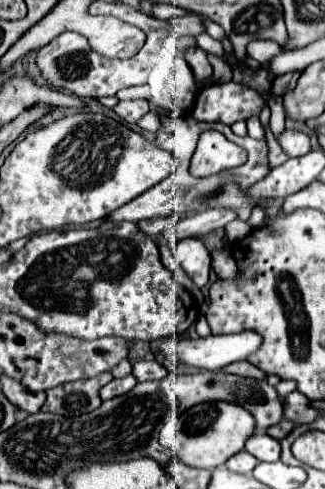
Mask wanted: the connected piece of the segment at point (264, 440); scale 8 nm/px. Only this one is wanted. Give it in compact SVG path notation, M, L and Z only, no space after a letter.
M254 433L246 439L246 451L252 453L258 461L278 461L280 443L268 433Z

